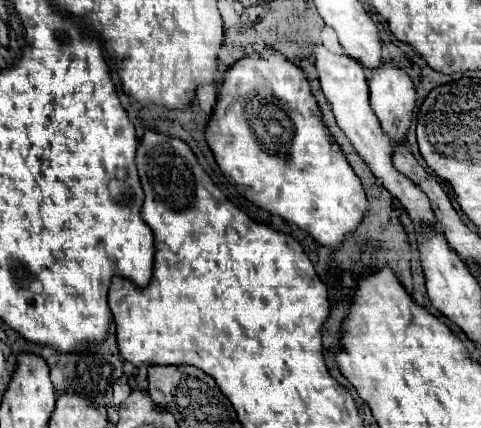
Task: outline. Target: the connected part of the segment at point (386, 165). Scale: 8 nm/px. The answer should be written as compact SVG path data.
M314 44L312 50L314 50L314 58L316 58L316 70L320 76L322 92L332 106L332 112L334 112L334 118L336 118L340 130L352 142L354 150L368 164L370 172L382 182L382 186L402 202L402 206L408 210L414 224L430 224L430 222L436 224L436 218L432 216L432 210L430 210L430 204L428 204L428 198L424 196L424 192L420 192L420 188L416 188L416 184L412 184L412 180L408 180L408 176L404 176L402 172L396 172L396 168L392 164L392 158L390 158L392 142L388 140L388 136L384 136L380 122L376 120L376 114L372 112L372 108L368 104L368 84L366 84L366 76L364 76L364 66L360 62L348 58L348 54L328 52L328 48L322 44Z

